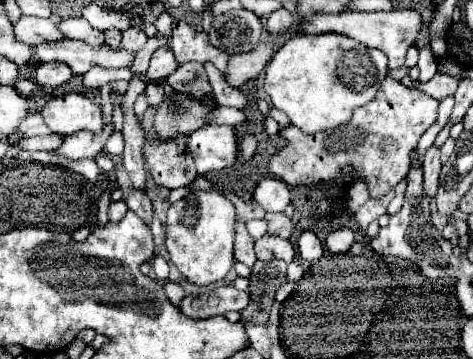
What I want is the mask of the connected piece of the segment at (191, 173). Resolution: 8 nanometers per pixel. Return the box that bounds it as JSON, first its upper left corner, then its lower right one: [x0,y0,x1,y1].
[144,138,196,190]

